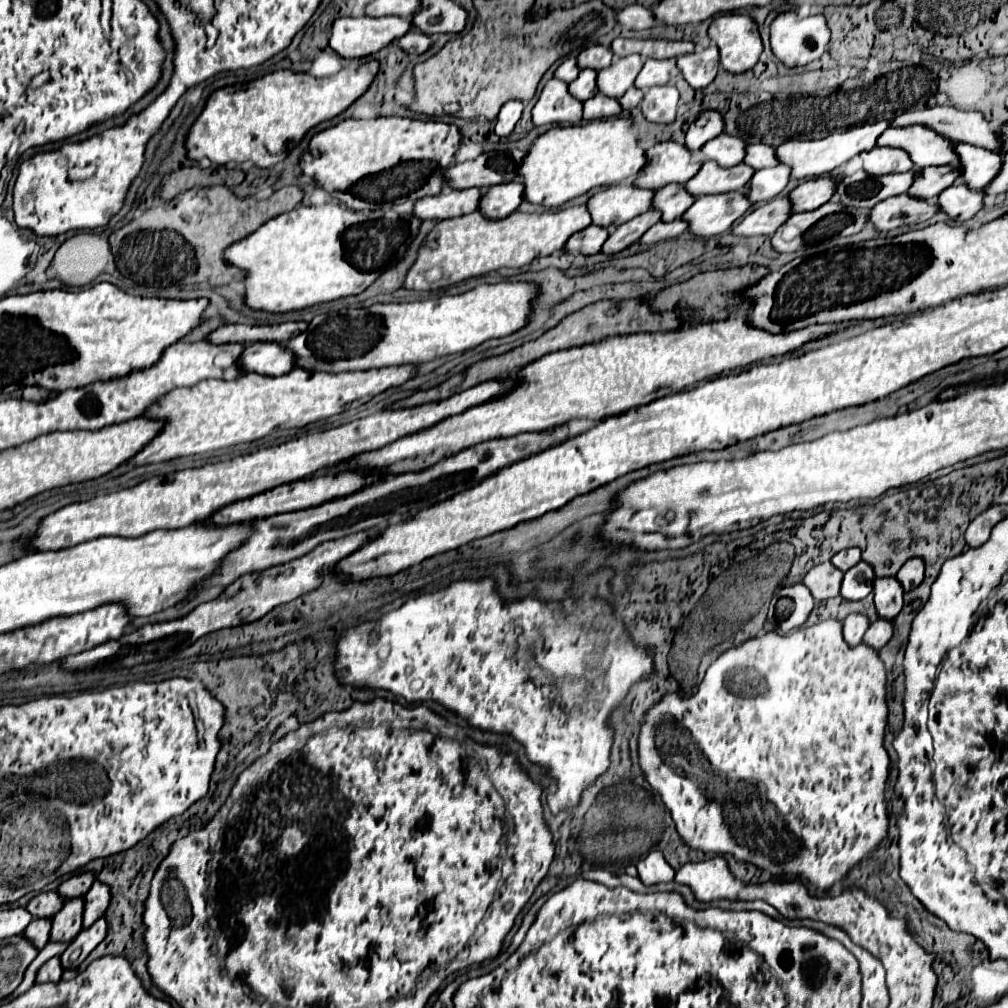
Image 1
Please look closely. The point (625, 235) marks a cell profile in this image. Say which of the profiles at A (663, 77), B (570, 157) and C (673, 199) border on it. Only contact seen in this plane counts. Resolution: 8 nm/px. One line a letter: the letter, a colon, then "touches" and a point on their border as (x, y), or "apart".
A: apart
B: apart
C: touches (658, 212)

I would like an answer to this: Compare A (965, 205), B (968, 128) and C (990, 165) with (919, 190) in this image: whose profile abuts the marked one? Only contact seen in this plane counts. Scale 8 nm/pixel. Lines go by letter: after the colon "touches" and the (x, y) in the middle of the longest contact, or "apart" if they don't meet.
A: touches (945, 189)
B: apart
C: touches (960, 171)

